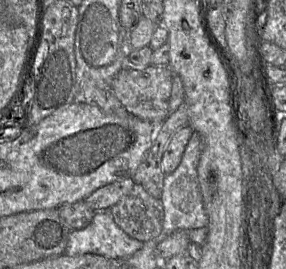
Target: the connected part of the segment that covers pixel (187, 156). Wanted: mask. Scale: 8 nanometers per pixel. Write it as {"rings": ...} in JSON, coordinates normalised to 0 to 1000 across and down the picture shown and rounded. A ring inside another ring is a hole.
{"rings":[[[678,487],[643,558],[626,617],[573,658],[559,743],[573,777],[570,851],[577,859],[661,855],[727,840],[731,807],[713,770],[689,647],[703,561],[703,513]]]}

